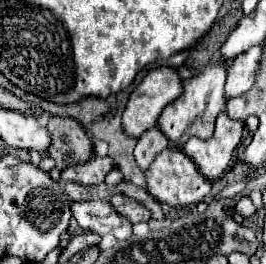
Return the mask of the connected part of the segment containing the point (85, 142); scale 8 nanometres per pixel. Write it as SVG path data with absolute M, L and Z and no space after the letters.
M51 117L47 129L53 137L49 157L57 161L57 169L81 165L93 155L93 143L77 121L69 117Z

